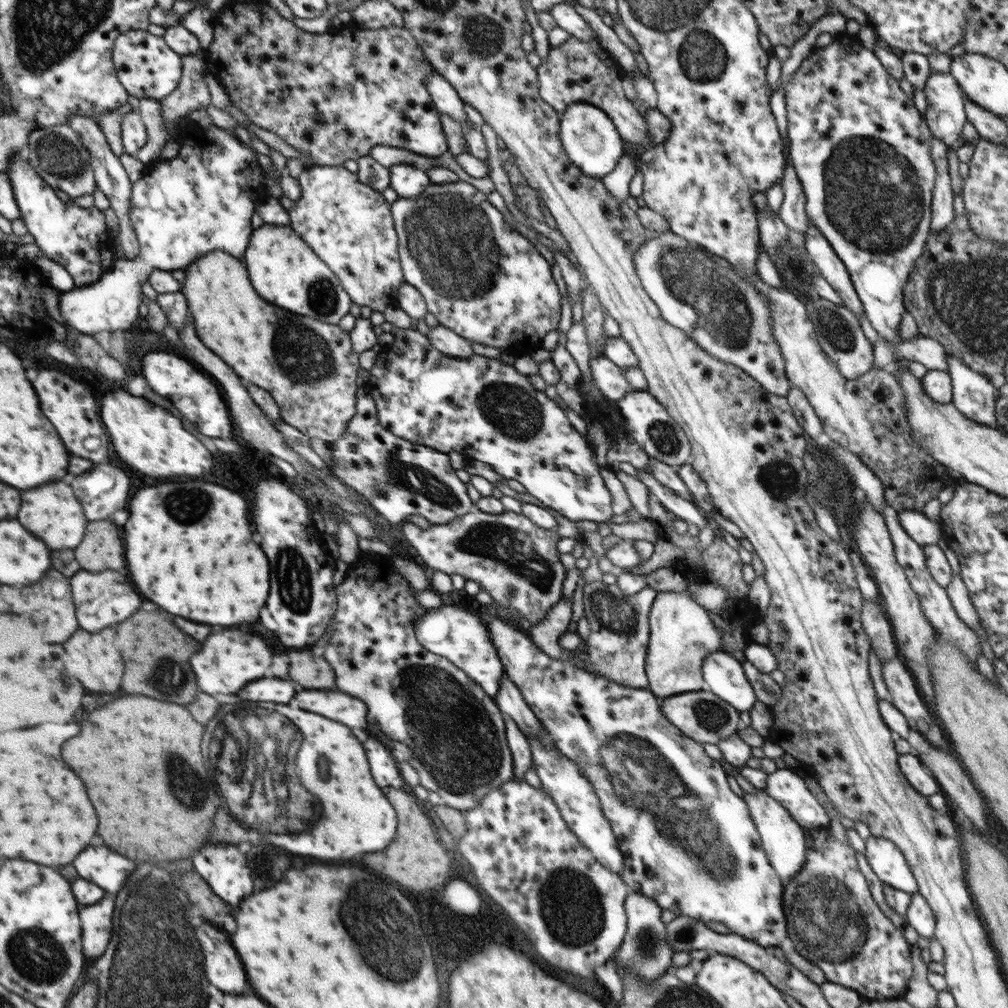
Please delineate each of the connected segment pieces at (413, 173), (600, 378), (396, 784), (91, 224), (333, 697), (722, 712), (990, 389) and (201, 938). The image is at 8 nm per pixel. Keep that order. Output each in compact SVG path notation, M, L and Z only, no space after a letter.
M398 164L389 169L390 188L401 198L418 198L432 183L426 172L411 165Z
M602 356L590 359L589 367L595 384L609 400L617 403L631 390L621 368L608 358Z
M366 740L364 750L368 756L372 776L374 776L378 786L392 786L392 788L404 788L406 786L398 768L396 768L392 754L378 740Z
M16 153L14 157L10 157L10 161L6 174L11 177L15 199L22 212L21 219L25 222L28 234L34 236L38 248L51 261L66 268L75 287L98 282L118 260L116 245L109 233L104 211L96 206L84 208L71 202L63 202L56 196L56 190L42 180L39 173L29 165L25 153Z
M302 690L294 696L292 704L308 712L328 716L330 720L342 722L348 728L366 728L366 706L362 700L345 692L320 692L320 690Z
M707 689L664 698L664 702L660 702L660 705L664 716L678 730L681 730L687 738L700 744L708 743L717 746L720 741L732 736L743 726L740 720L741 712Z
M947 354L953 399L951 404L964 417L978 424L996 426L998 389L983 375L966 366L953 354Z
M207 922L198 926L195 935L204 954L208 982L222 992L242 994L248 986L248 980L230 940Z

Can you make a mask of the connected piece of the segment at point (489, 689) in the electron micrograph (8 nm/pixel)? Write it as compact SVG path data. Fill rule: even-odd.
M450 605L428 609L426 614L414 623L414 632L416 639L424 648L448 659L472 681L478 683L488 696L496 698L500 690L500 679L505 674L504 666L497 648L492 644L488 627L482 622L478 613L469 608Z

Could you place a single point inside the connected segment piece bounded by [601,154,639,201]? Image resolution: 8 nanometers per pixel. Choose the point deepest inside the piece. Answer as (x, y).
(617, 182)

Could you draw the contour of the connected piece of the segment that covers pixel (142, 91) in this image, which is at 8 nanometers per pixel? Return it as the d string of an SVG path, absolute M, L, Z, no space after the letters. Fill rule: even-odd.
M129 30L117 36L113 61L118 80L130 96L137 99L151 98L160 101L177 87L181 79L181 56L166 44L163 36L155 36L147 30Z

